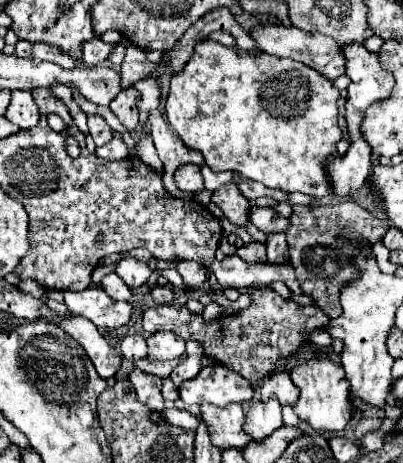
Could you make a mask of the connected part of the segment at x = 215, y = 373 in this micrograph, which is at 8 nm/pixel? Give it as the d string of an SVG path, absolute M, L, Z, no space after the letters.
M220 363L204 367L194 379L184 381L178 391L186 405L212 403L216 407L224 407L232 401L244 403L252 399L250 383Z

